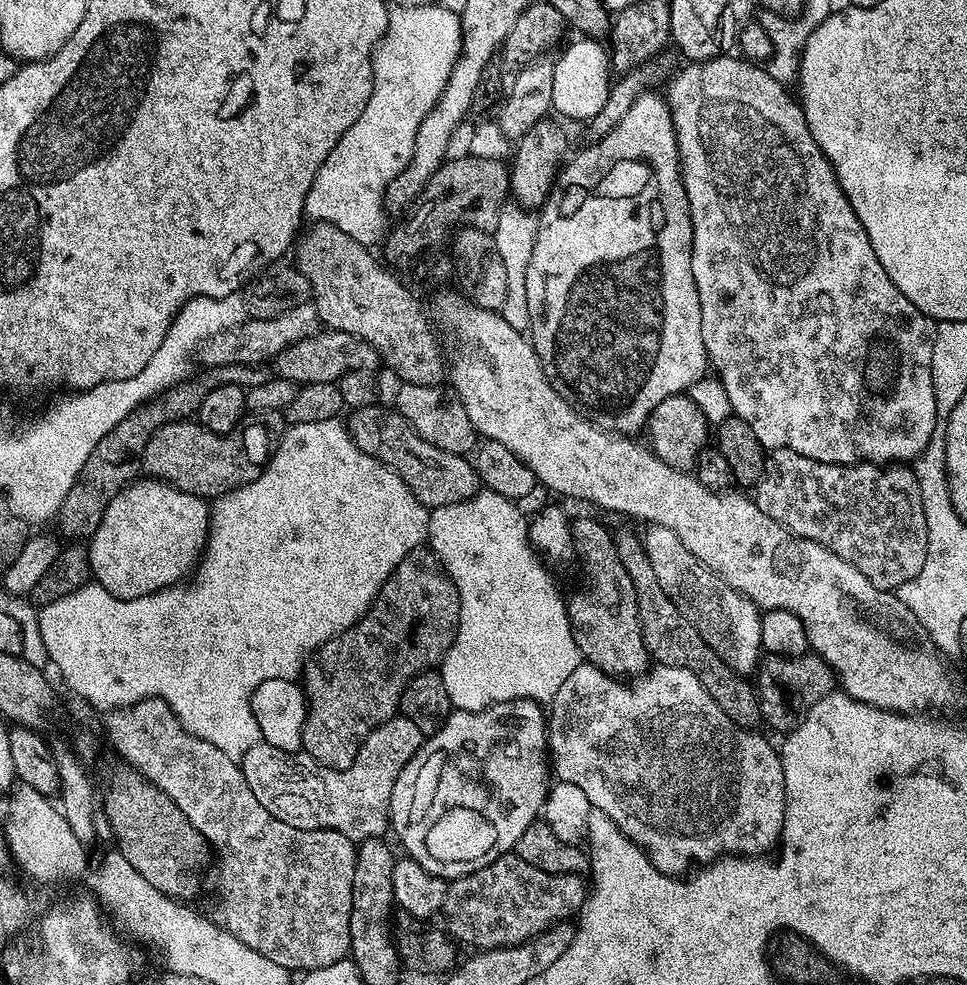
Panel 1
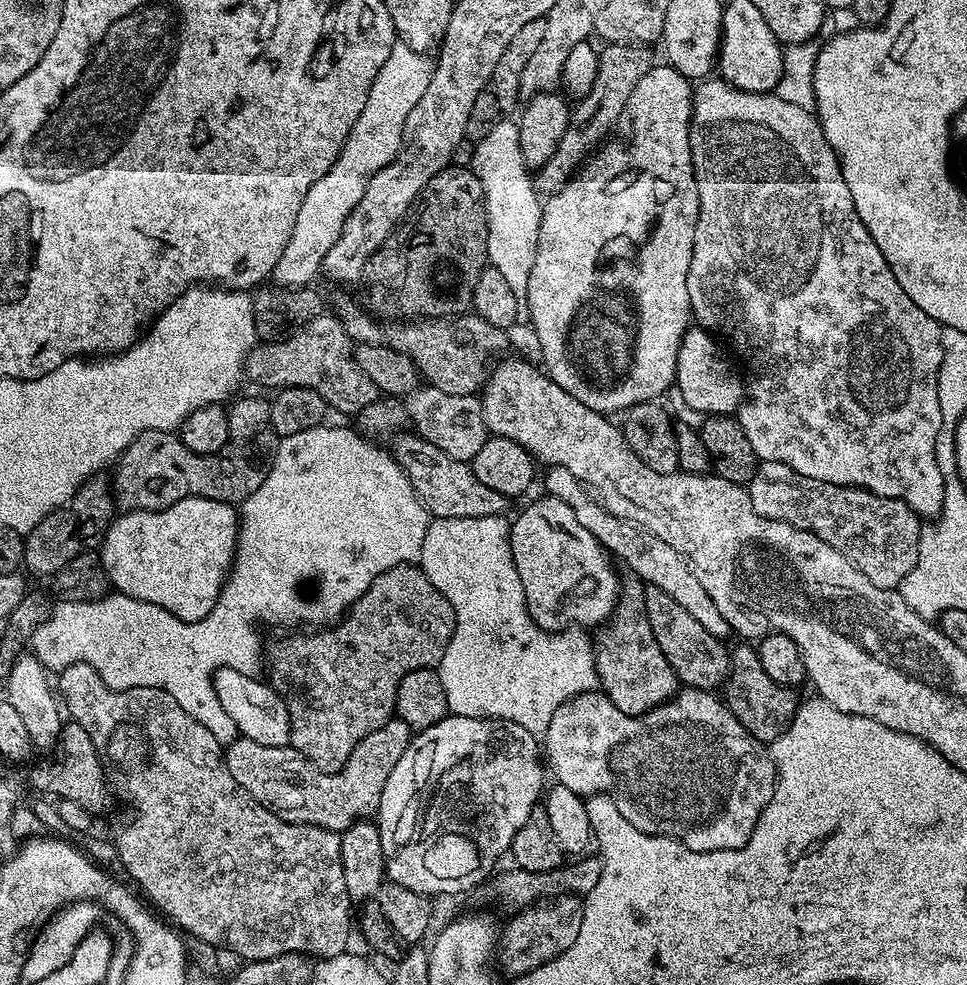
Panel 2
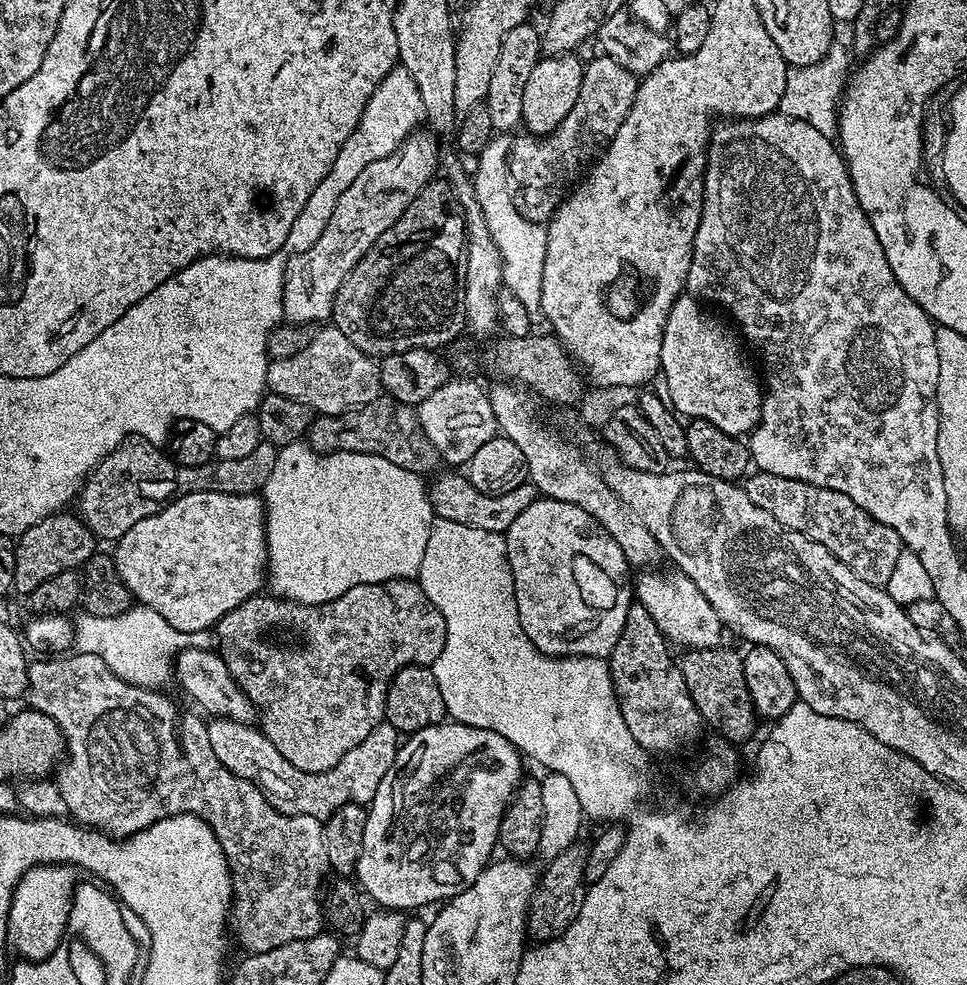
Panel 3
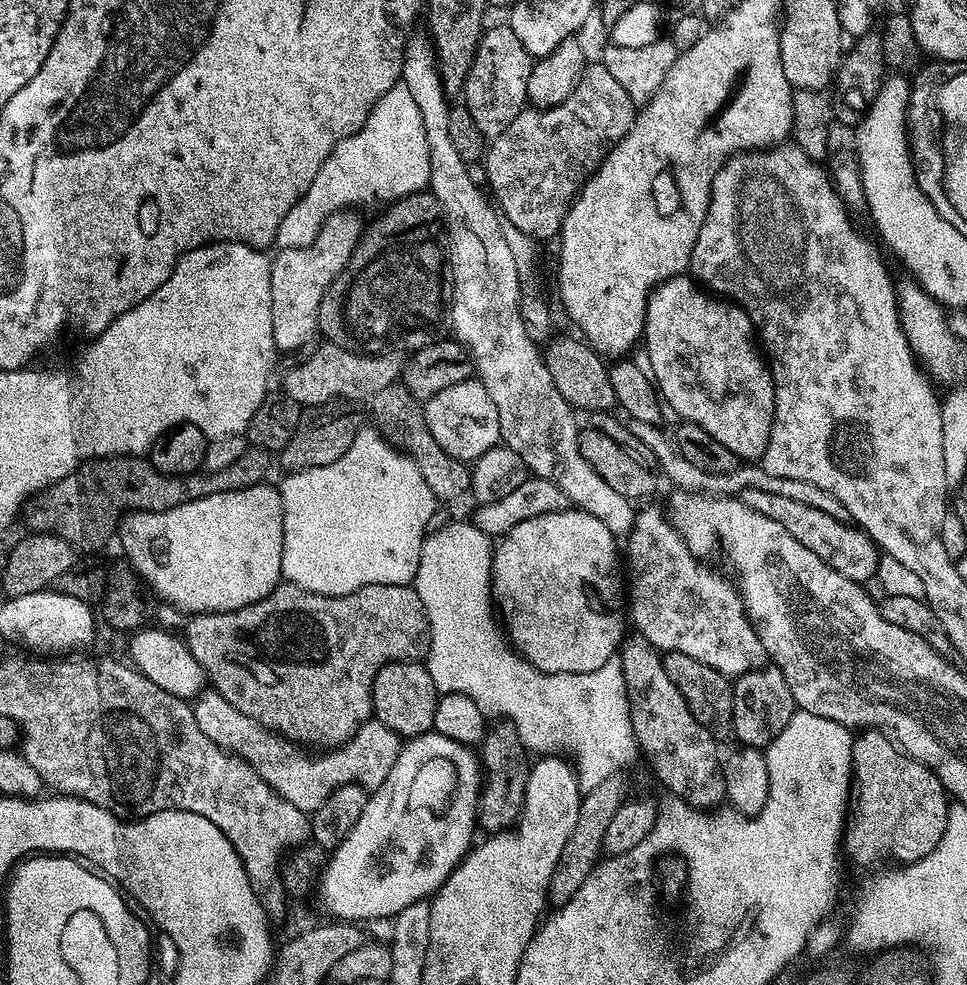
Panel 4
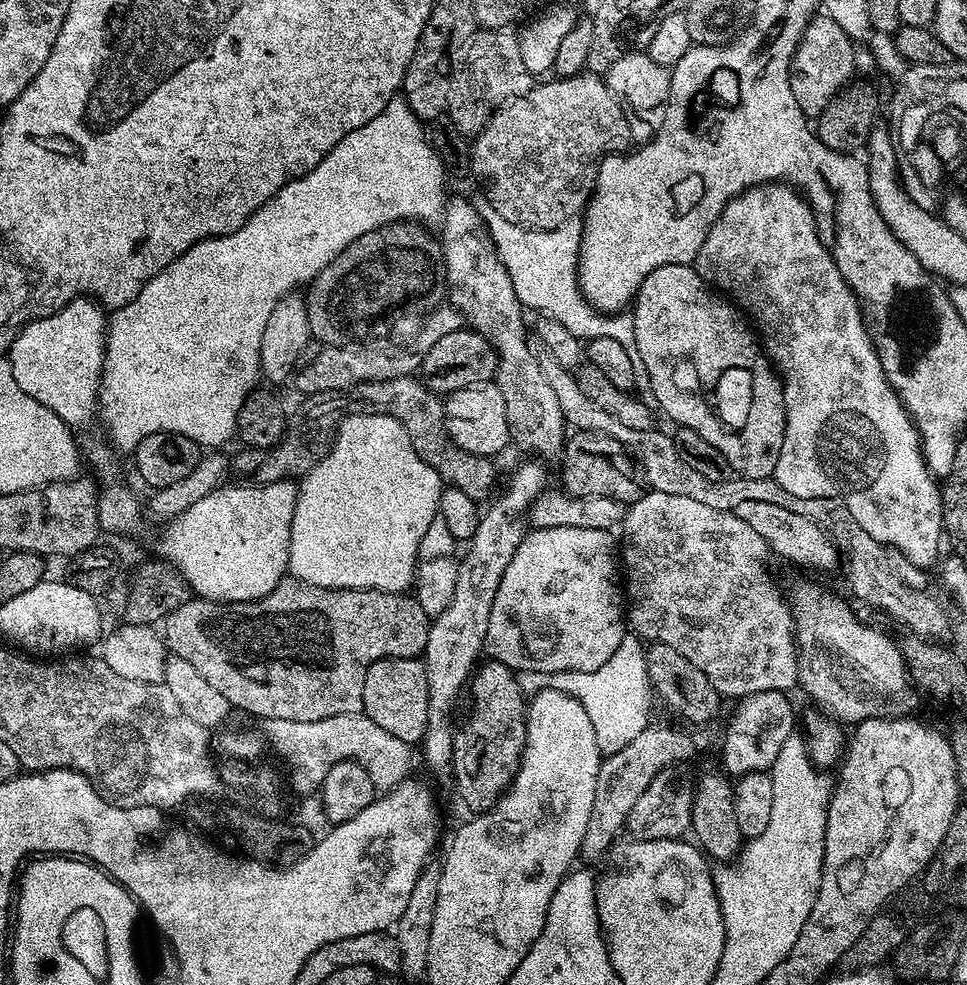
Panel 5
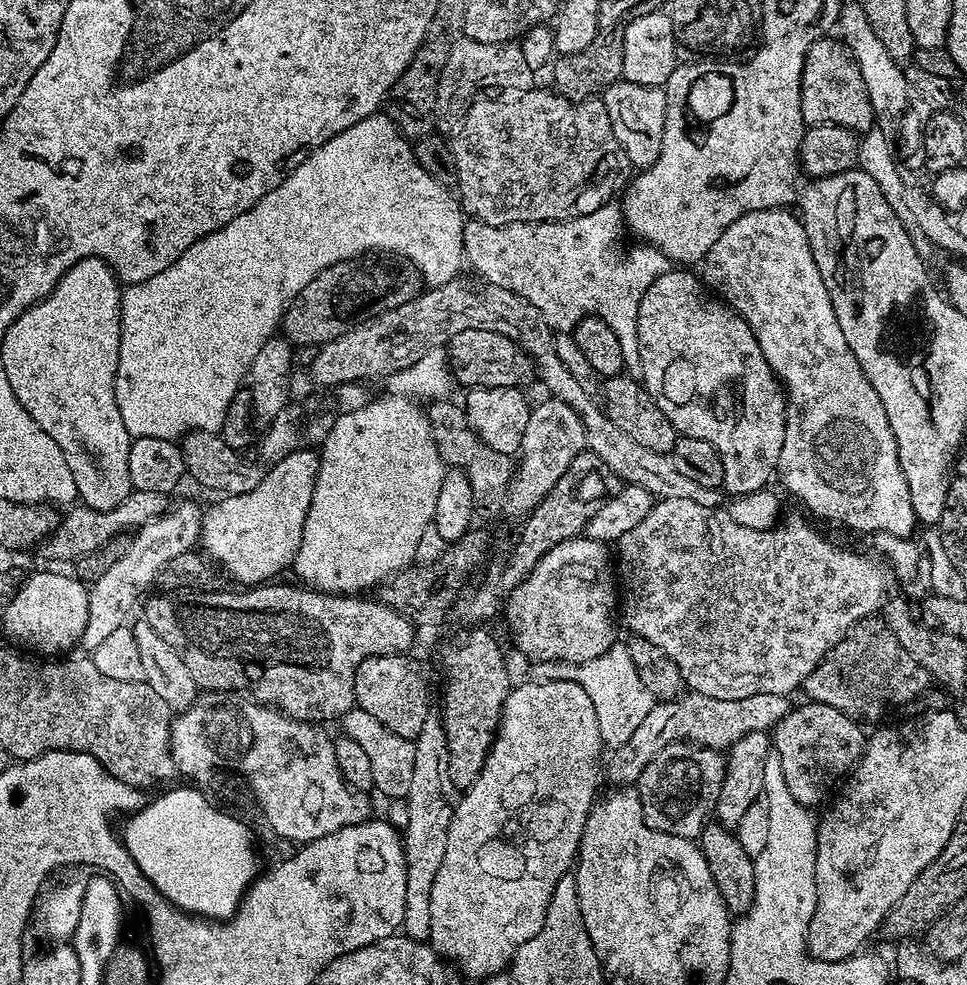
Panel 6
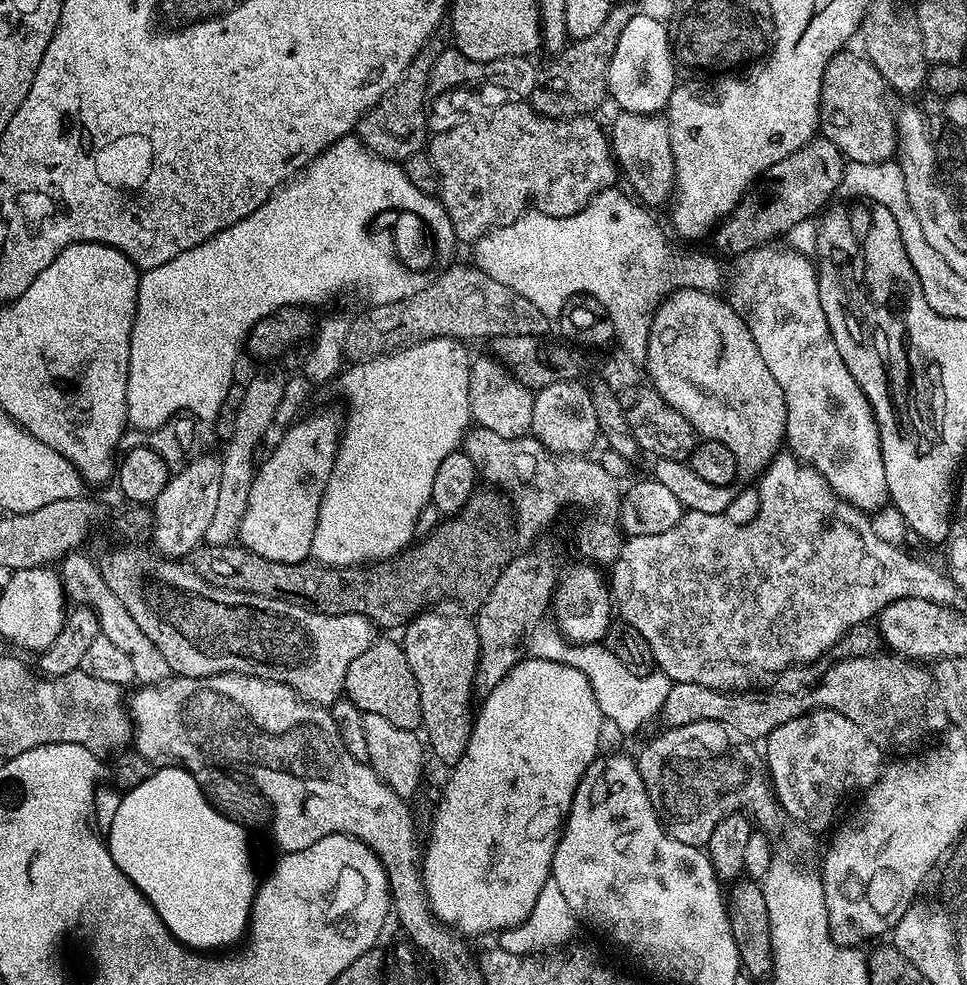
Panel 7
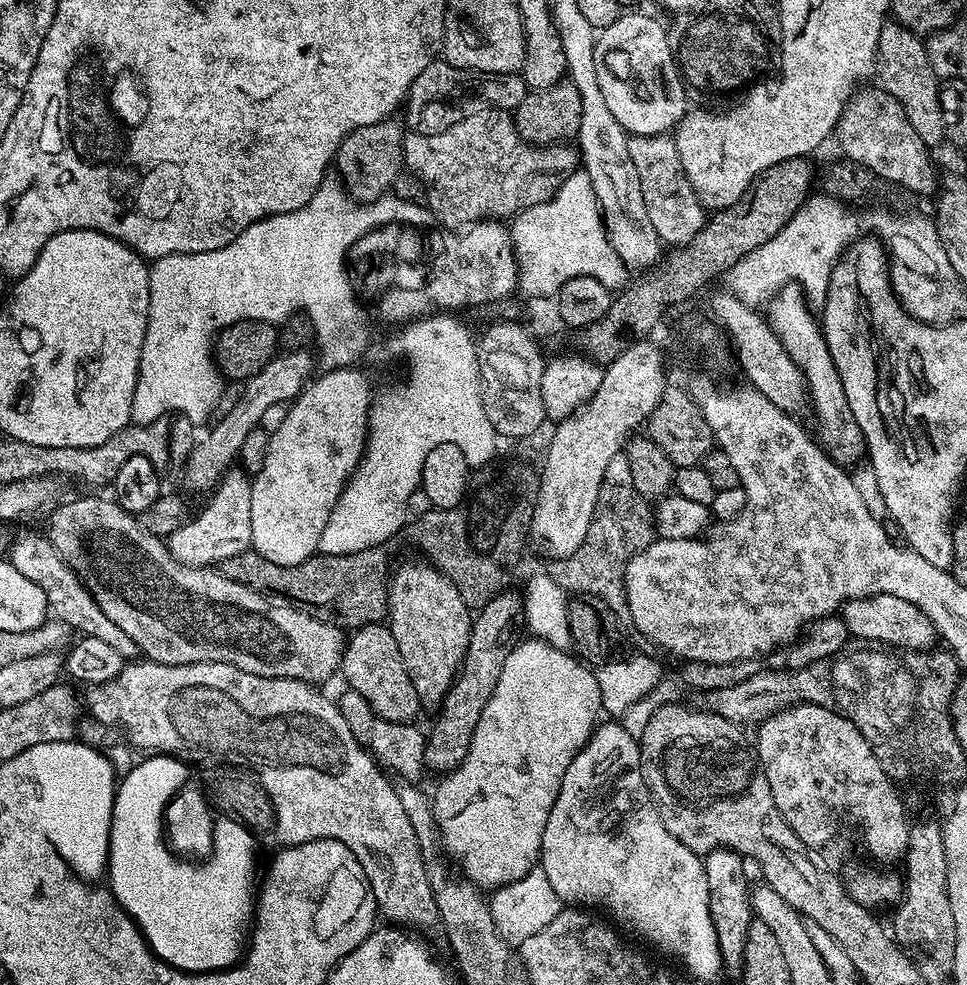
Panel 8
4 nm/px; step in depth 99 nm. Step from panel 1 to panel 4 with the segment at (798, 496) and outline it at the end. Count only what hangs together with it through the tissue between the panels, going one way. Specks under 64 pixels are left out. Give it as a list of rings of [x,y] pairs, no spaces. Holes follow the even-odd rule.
[[[742,490],[738,499],[750,510],[772,518],[778,522],[778,526],[784,526],[791,536],[806,546],[806,550],[814,550],[814,554],[818,554],[826,566],[838,570],[838,574],[850,578],[855,584],[867,585],[868,579],[877,575],[882,553],[872,537],[859,527],[834,518],[822,510],[814,510],[814,506],[802,506],[802,502],[793,502],[779,494],[766,494],[766,490]]]

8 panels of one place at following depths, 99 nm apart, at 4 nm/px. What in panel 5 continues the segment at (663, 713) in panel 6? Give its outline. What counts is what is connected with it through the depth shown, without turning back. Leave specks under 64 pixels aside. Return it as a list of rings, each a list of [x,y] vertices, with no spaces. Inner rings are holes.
[[[649,723],[638,738],[629,744],[624,744],[612,756],[604,756],[598,770],[598,782],[594,786],[594,807],[590,810],[590,822],[586,822],[586,835],[582,838],[579,859],[596,860],[611,849],[614,841],[621,835],[622,829],[627,825],[630,810],[634,810],[634,802],[638,802],[638,794],[650,786],[650,782],[664,768],[669,767],[680,755],[692,756],[696,748],[704,748],[708,740],[703,731],[696,730],[691,736],[689,729],[671,728],[668,724]]]

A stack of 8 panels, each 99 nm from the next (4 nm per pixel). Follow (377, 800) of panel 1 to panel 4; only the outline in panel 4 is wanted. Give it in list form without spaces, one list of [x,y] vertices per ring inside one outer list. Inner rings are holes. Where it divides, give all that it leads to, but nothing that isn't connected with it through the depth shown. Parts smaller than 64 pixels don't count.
[[[205,690],[195,697],[192,713],[198,722],[198,730],[202,730],[210,742],[242,758],[282,799],[309,814],[317,812],[322,802],[326,802],[326,798],[330,798],[330,794],[344,784],[360,784],[366,790],[380,788],[390,770],[394,770],[394,762],[402,747],[401,737],[390,730],[390,726],[373,718],[335,750],[313,754],[254,722],[254,718],[246,718],[242,710],[230,706],[230,702],[214,690]]]

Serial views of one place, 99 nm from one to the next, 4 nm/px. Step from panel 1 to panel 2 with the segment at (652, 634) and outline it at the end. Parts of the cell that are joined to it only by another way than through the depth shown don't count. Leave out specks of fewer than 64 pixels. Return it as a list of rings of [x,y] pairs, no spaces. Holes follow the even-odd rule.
[[[649,584],[644,593],[650,630],[654,630],[654,639],[658,641],[662,654],[666,654],[666,662],[670,662],[677,681],[689,688],[719,689],[728,678],[729,649],[724,649],[720,645],[723,643],[709,634],[702,622],[696,621],[686,609],[678,606],[678,602],[674,602],[674,598],[666,594],[666,590],[658,590],[658,586]]]

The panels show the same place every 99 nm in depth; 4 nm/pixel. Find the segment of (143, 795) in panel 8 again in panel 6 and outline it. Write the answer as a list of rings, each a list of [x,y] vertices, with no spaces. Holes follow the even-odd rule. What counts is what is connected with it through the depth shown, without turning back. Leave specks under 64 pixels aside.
[[[172,788],[137,812],[127,817],[128,825],[122,828],[124,849],[142,874],[170,903],[194,916],[227,922],[236,915],[236,909],[257,875],[256,852],[252,849],[252,832],[231,811],[215,808],[196,788]]]

